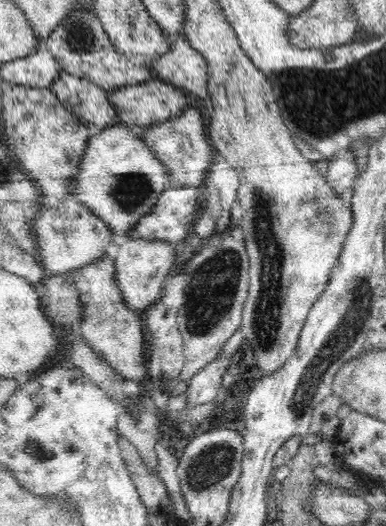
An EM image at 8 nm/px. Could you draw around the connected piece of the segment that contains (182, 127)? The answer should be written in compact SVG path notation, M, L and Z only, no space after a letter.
M200 105L196 108L187 108L187 110L183 110L179 115L167 118L165 122L149 126L147 131L139 136L148 145L148 148L159 158L159 161L167 167L170 186L197 188L201 187L201 184L205 182L205 174L210 172L209 168L211 168L211 162L213 162L216 152L212 147L209 136L207 136L206 139L203 138L203 134L207 134L207 128L205 128L205 132L202 132L202 126L205 126L205 119L207 118L206 115L207 114L201 114Z

